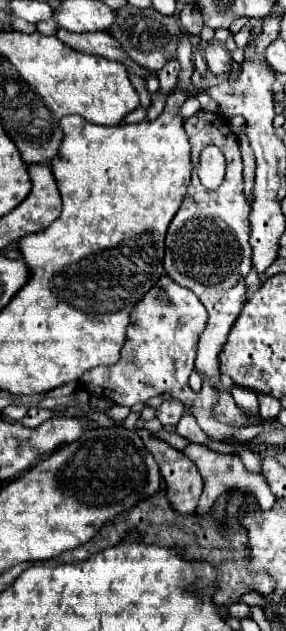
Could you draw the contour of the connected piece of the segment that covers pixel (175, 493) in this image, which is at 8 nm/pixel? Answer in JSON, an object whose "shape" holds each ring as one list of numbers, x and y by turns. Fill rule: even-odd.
{"shape":[[142,428,138,430,138,434,144,438,144,444,148,446,148,450,152,450,162,470,162,478,166,482,166,496,172,508,180,514,196,512,198,498,202,494,202,476,196,464,180,450,174,450,170,444,152,438,150,430]]}

